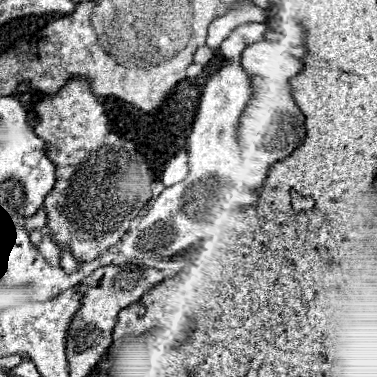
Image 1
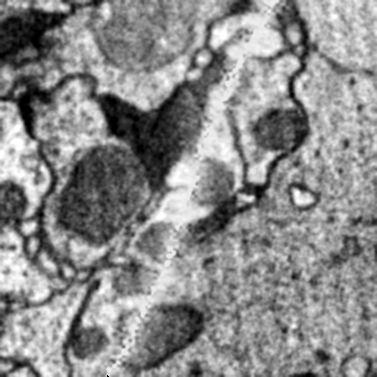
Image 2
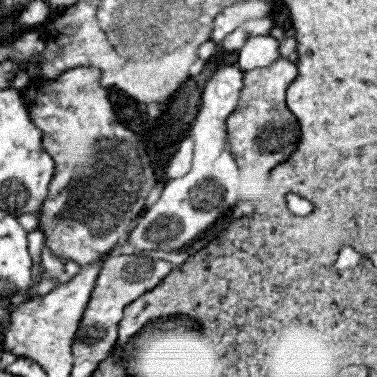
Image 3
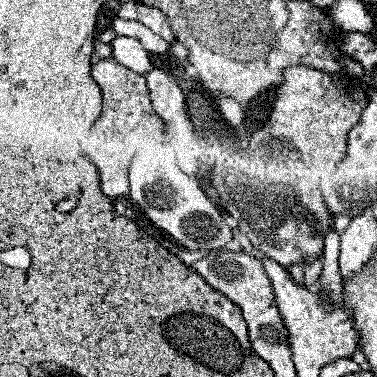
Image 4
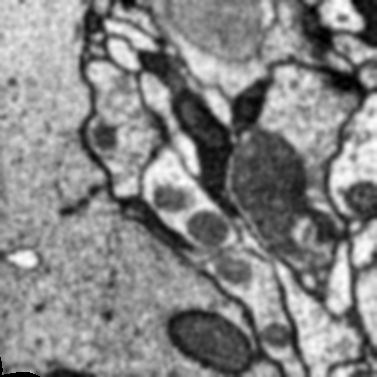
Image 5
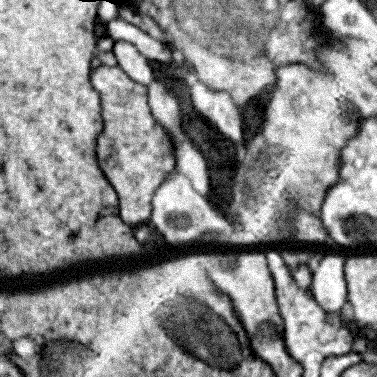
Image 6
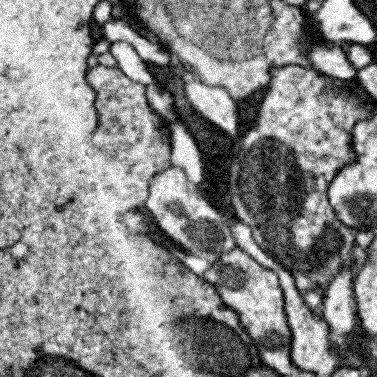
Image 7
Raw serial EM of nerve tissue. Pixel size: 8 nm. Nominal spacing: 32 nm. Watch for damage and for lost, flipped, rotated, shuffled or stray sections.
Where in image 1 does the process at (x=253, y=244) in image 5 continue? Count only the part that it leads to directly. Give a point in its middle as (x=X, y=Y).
(x=38, y=330)

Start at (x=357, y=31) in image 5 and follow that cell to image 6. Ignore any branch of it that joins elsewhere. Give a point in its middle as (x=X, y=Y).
(x=342, y=15)

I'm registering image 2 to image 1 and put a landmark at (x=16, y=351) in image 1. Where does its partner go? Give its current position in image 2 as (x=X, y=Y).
(x=15, y=354)

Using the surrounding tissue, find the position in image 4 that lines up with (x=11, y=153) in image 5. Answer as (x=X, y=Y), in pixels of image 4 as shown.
(x=1, y=151)

